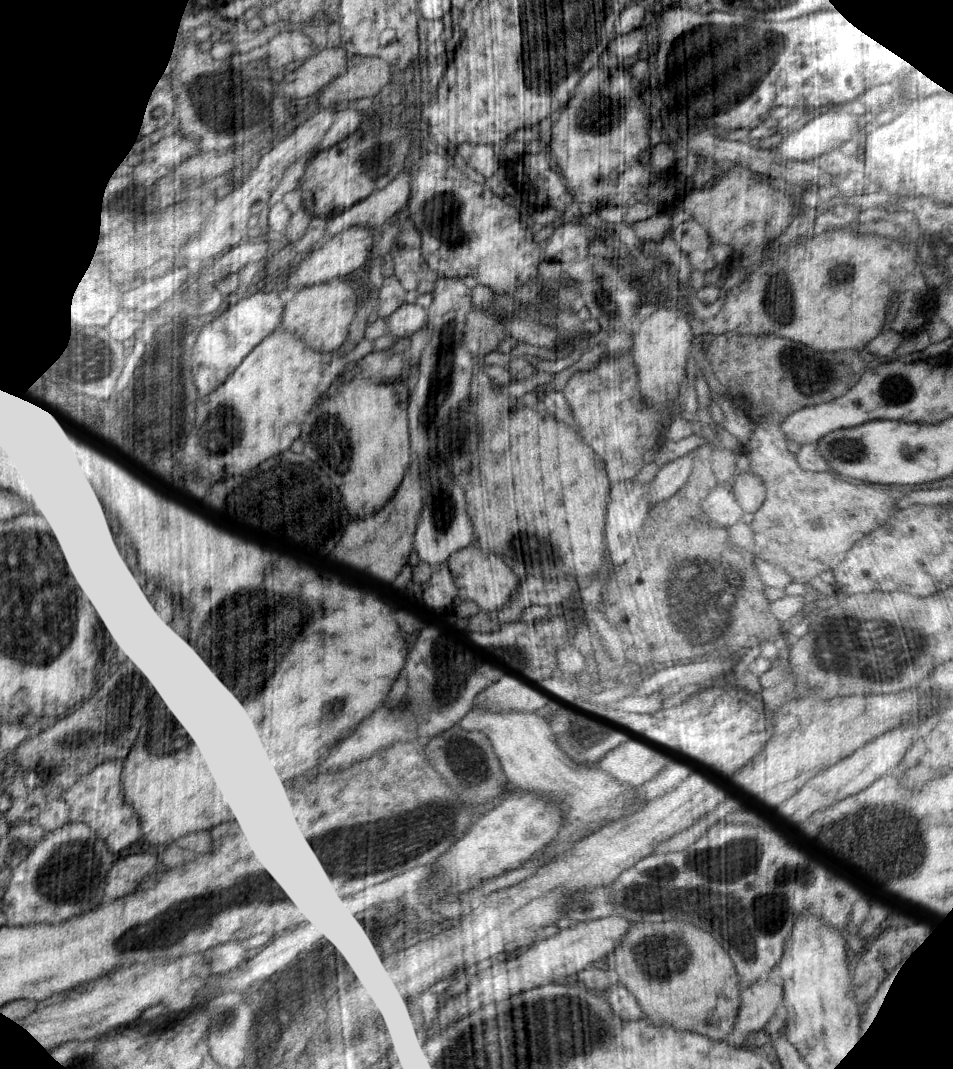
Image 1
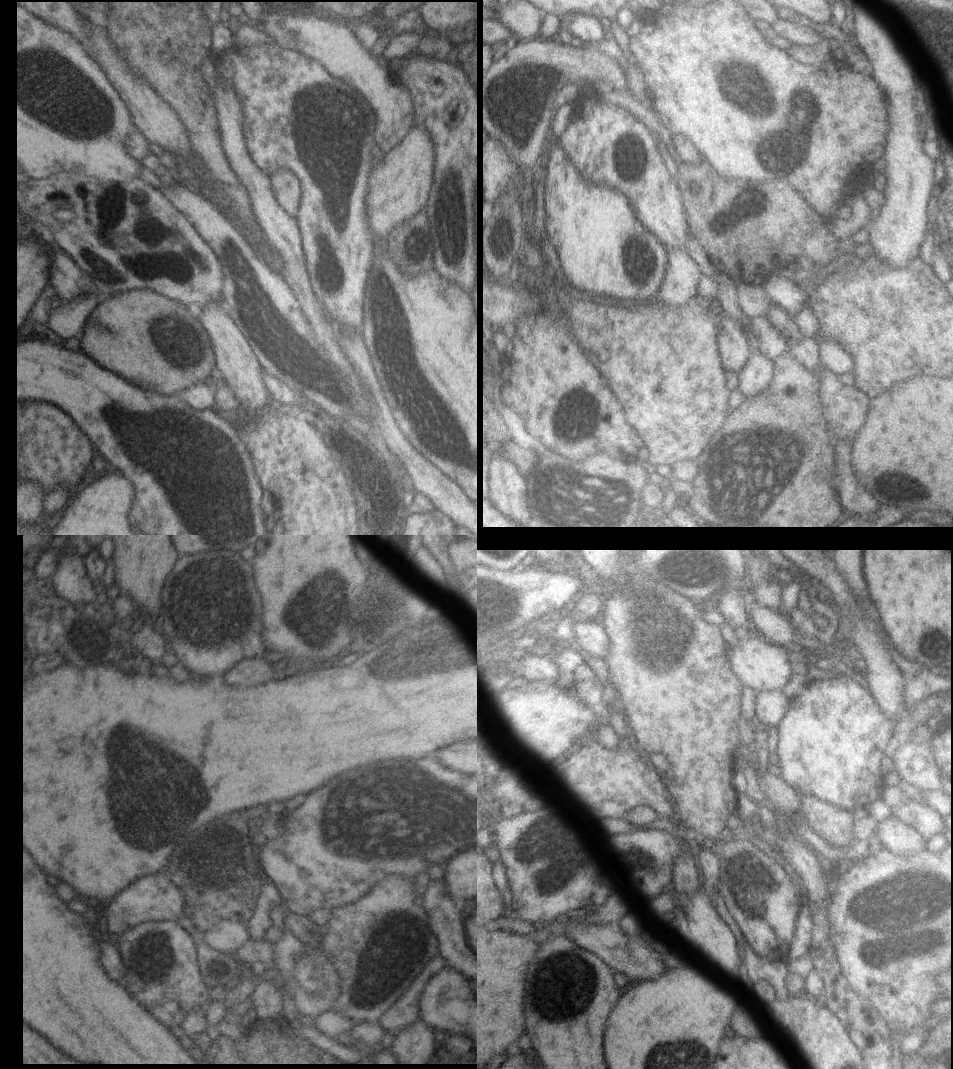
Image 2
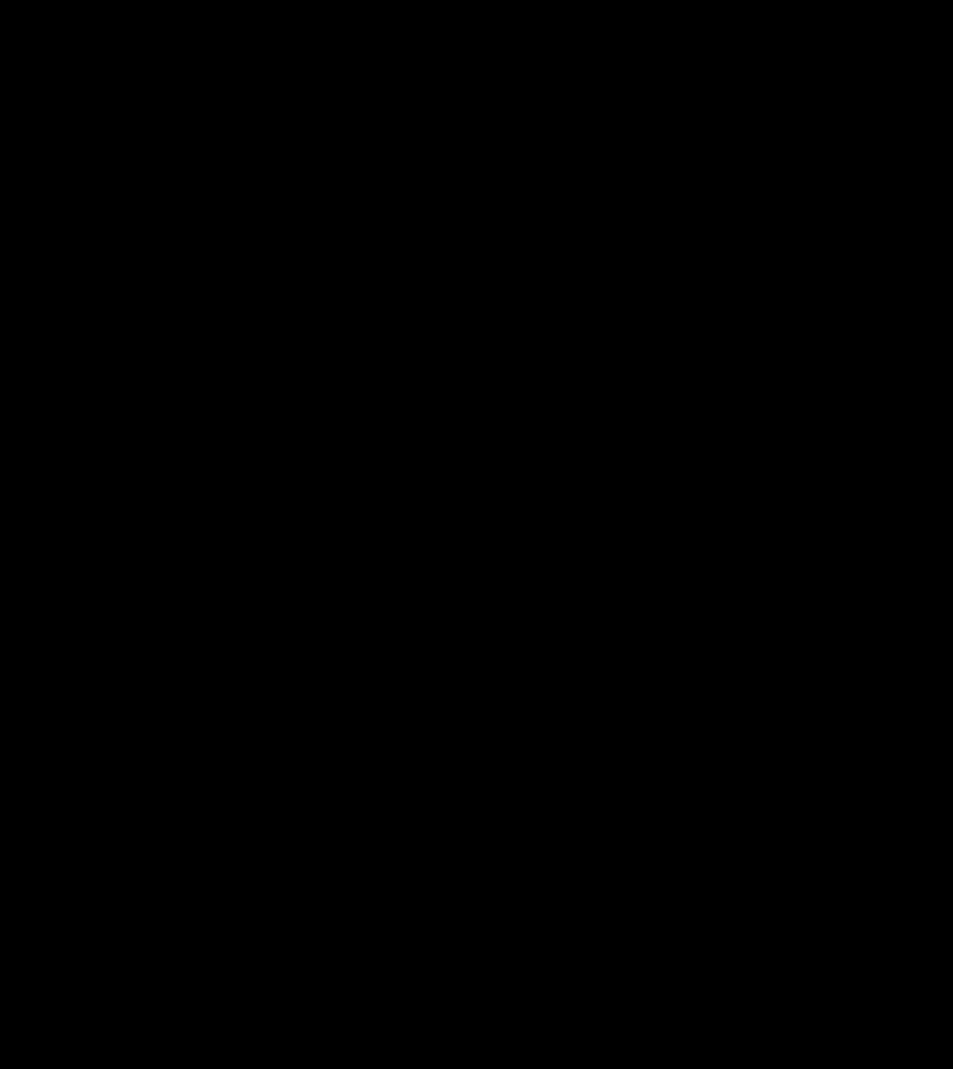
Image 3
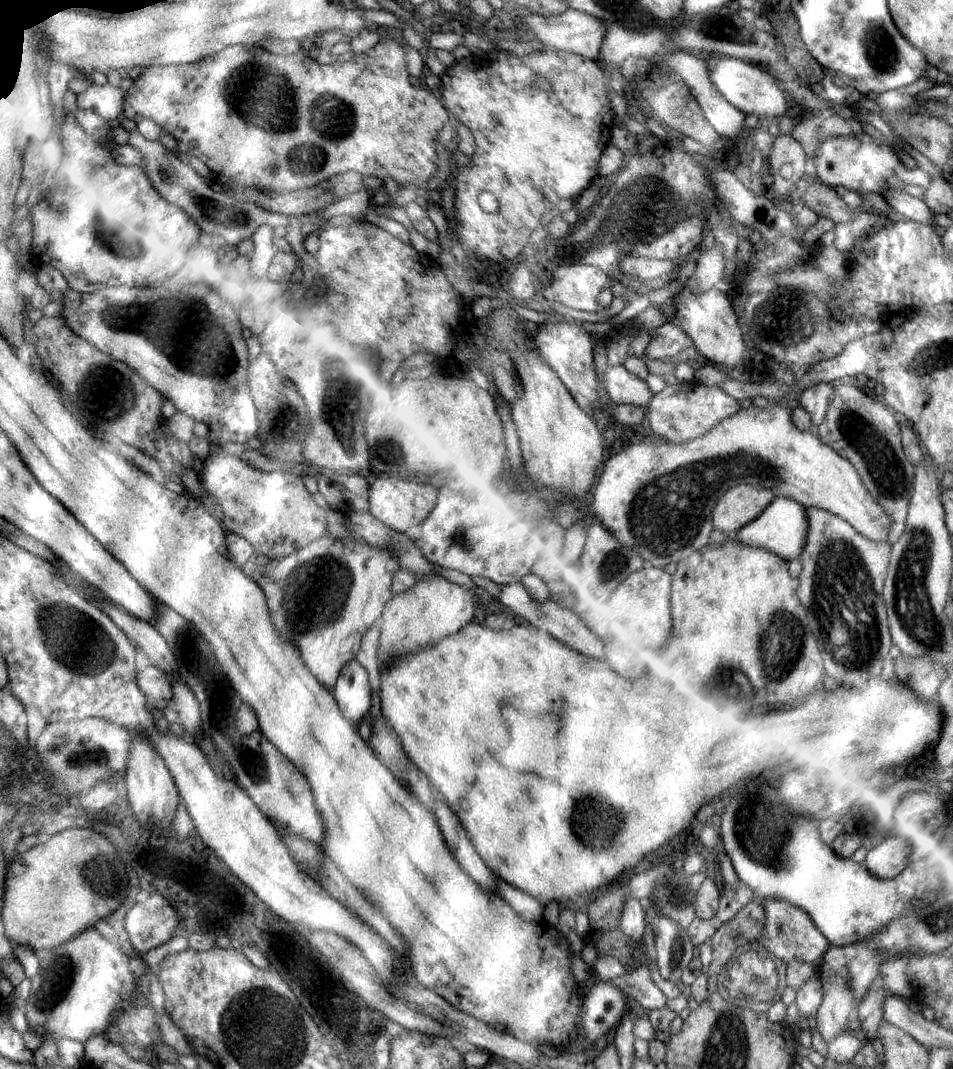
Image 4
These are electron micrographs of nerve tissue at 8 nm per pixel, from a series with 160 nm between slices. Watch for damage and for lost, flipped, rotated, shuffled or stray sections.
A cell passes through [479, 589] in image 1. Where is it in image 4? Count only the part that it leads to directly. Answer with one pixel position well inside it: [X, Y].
[403, 506]

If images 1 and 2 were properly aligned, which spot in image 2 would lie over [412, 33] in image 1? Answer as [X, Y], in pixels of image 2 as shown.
[784, 756]

